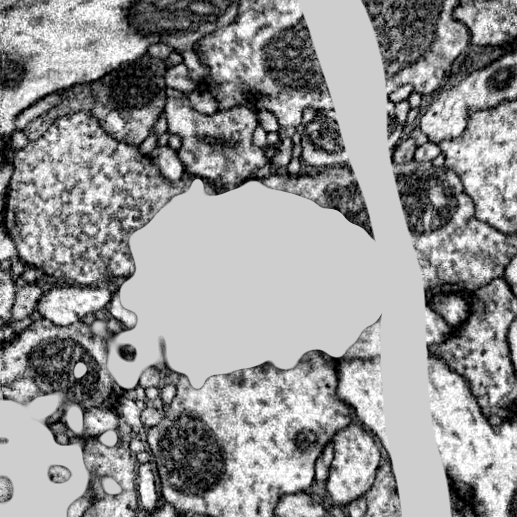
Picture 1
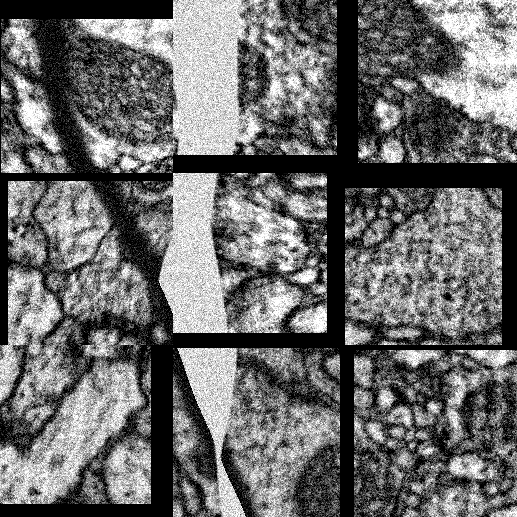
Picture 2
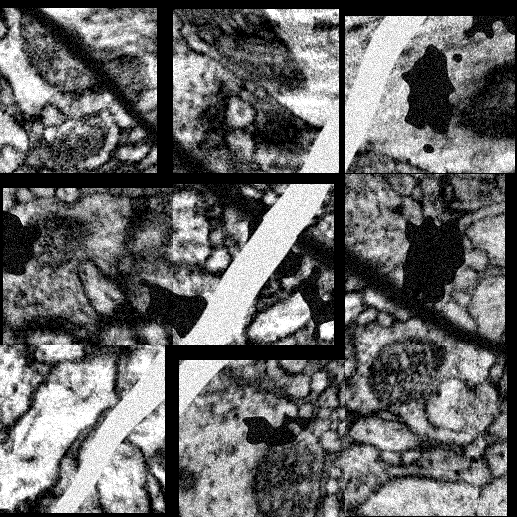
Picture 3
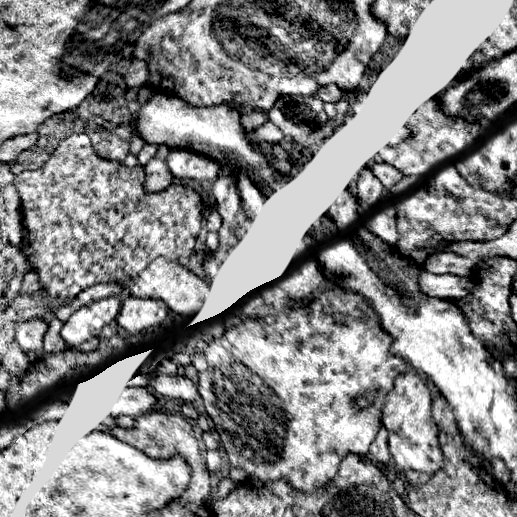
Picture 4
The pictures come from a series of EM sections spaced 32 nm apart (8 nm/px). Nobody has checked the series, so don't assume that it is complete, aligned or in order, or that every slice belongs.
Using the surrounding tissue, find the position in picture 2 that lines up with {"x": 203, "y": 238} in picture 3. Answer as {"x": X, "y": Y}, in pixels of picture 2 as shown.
{"x": 300, "y": 257}

